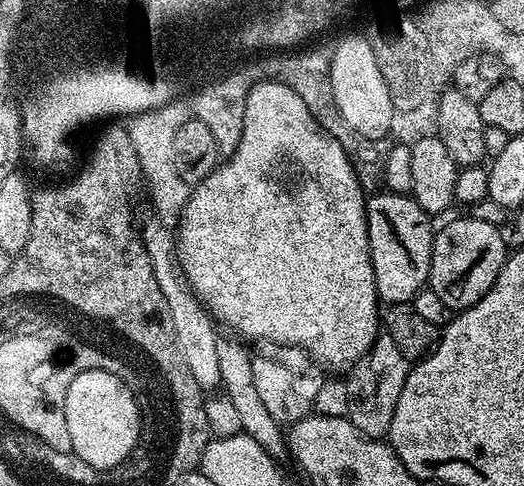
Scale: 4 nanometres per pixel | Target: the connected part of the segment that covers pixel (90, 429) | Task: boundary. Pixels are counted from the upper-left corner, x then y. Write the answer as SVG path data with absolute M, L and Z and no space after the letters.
M87 370L74 376L70 388L66 388L66 404L64 405L66 429L70 431L71 452L96 469L119 462L136 437L136 410L132 405L134 400L131 389L126 383L106 370Z

